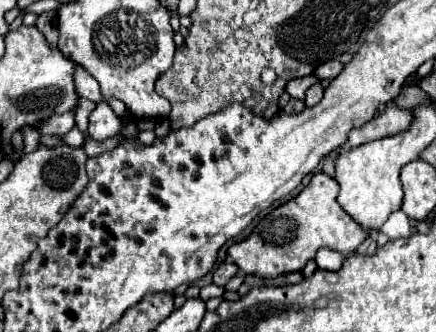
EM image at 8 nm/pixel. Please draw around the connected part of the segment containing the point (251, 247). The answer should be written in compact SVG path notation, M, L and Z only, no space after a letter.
M324 172L314 174L310 184L296 198L264 216L248 238L232 244L228 256L244 274L276 278L288 272L300 272L320 248L332 248L344 256L352 254L368 238L368 232L354 224L354 220L338 206L336 196L338 184Z

